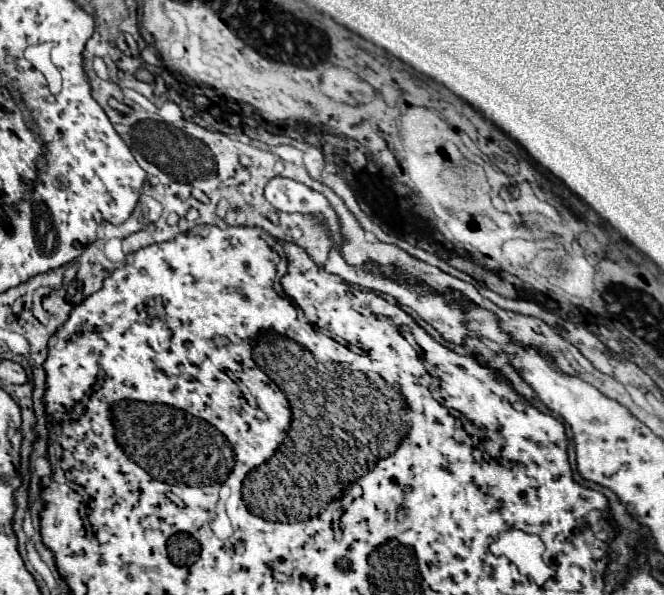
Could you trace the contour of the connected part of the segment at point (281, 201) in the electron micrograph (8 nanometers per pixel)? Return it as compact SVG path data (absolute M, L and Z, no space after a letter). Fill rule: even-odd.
M272 177L266 183L264 189L266 199L278 209L278 211L286 211L286 213L320 213L328 225L330 225L330 233L334 237L334 241L340 241L340 233L338 233L338 217L332 211L330 203L326 201L324 195L312 191L310 187L294 181L294 179L286 179L286 177Z

